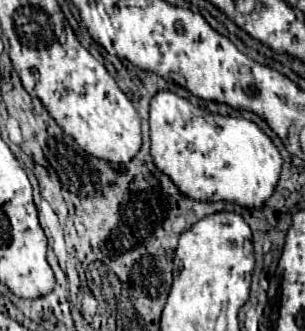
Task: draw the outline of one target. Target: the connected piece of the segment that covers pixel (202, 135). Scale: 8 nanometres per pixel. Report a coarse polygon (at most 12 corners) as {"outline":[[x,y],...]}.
{"outline":[[173,92],[151,158],[181,194],[263,208],[281,154],[257,124]]}

